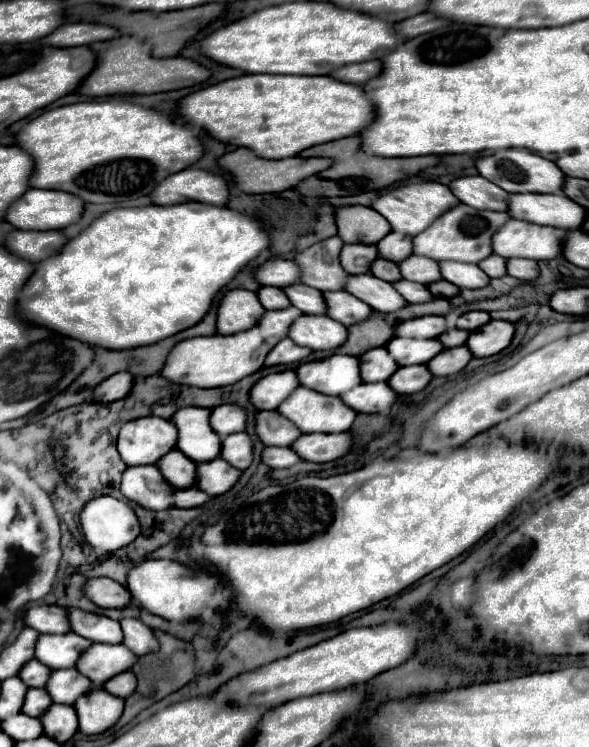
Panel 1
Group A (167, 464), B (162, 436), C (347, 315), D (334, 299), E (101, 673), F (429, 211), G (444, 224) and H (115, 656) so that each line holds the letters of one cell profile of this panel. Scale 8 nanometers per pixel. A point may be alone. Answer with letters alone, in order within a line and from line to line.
A
B
C D
E H
F
G

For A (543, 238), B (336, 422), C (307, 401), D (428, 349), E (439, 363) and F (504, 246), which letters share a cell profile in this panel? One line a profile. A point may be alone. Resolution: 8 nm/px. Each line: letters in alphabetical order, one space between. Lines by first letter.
A F
B C
D
E

